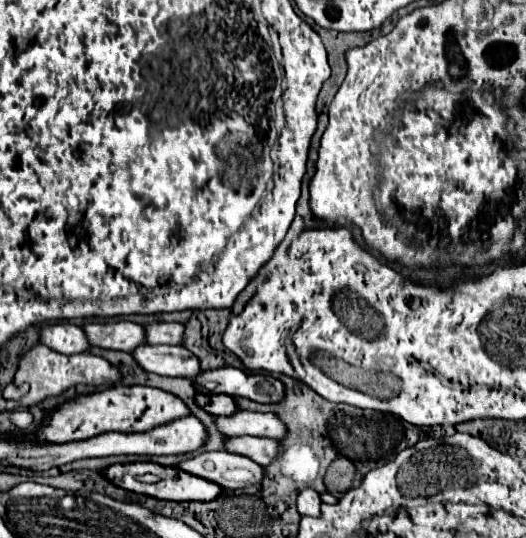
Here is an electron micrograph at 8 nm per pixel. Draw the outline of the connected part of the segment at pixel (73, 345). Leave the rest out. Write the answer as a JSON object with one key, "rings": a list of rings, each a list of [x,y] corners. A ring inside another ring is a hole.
{"rings":[[[55,324],[41,330],[41,344],[51,346],[63,354],[85,354],[91,352],[91,342],[83,328],[73,324]]]}

